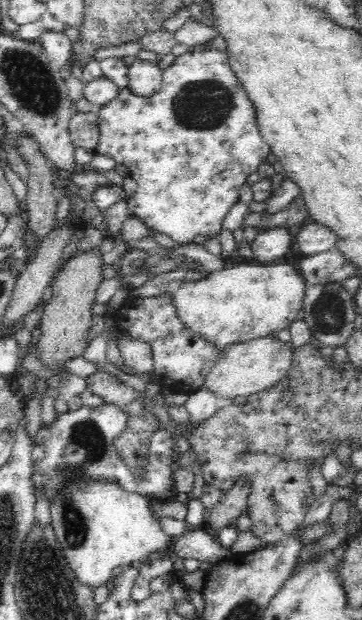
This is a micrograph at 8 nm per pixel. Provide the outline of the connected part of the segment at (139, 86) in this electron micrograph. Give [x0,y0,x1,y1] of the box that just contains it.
[128,60,162,97]

